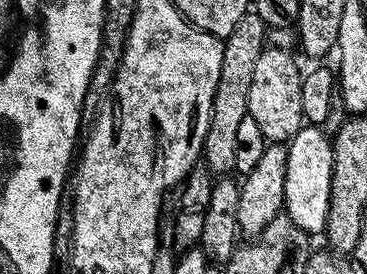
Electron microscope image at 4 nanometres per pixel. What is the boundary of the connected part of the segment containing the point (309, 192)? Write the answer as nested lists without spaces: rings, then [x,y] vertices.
[[[304,126],[287,144],[287,161],[285,162],[285,198],[283,212],[301,230],[309,234],[326,233],[327,207],[333,182],[333,140],[319,126]]]

